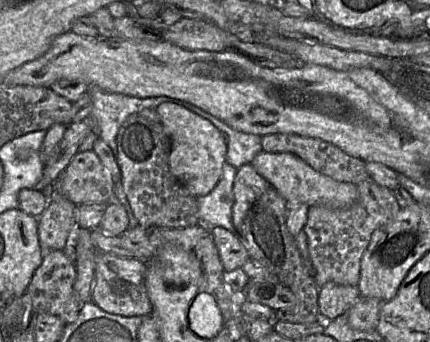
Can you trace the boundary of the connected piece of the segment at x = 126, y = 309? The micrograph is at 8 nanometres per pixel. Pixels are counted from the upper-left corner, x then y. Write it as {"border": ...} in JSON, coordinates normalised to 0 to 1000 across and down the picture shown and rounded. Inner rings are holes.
{"border":[[[228,734],[221,749],[219,833],[212,877],[237,906],[284,924],[347,924],[356,895],[337,836],[340,766]]]}

